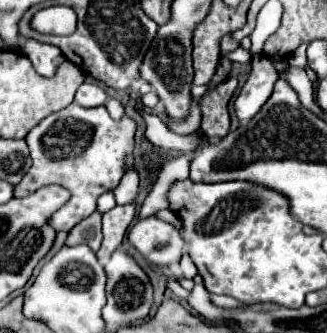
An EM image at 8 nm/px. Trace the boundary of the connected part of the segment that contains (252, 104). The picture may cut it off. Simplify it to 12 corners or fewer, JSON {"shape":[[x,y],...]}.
{"shape":[[268,56],[252,72],[234,100],[240,125],[270,98],[278,73]]}

